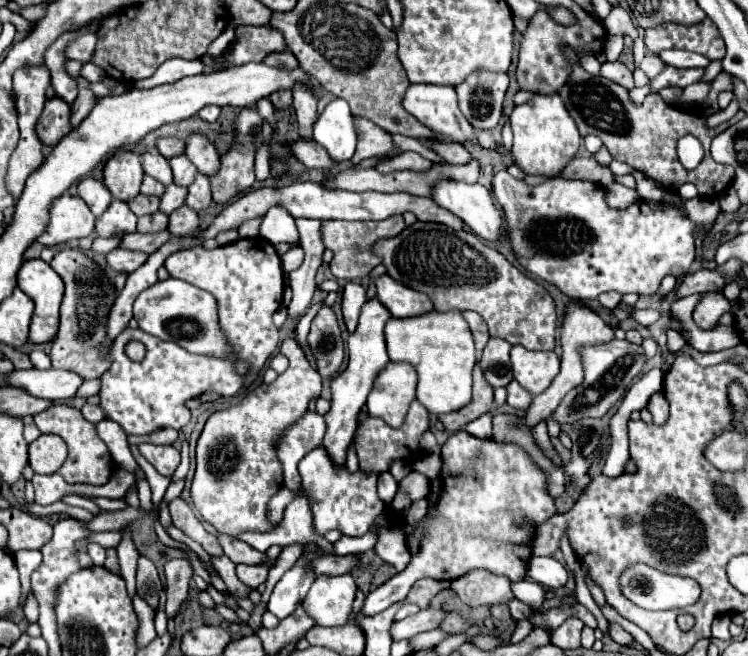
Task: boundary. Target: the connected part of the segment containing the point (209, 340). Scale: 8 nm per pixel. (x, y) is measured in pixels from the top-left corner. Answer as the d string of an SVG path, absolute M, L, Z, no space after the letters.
M168 278L164 282L156 282L154 286L142 290L142 294L138 294L134 302L134 316L144 332L174 342L186 348L188 352L214 354L214 356L230 354L222 330L218 330L218 312L214 296L188 282Z

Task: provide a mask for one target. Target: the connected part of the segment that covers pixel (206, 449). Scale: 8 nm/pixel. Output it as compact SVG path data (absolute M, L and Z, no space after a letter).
M286 336L280 344L280 352L284 352L290 360L288 370L282 372L276 382L256 386L240 404L214 412L206 420L206 426L196 444L196 474L190 488L192 502L206 522L210 522L218 532L230 536L240 536L244 532L270 532L278 528L278 524L272 524L268 520L268 502L282 486L282 466L274 452L274 438L280 430L284 430L304 414L312 396L320 396L322 378L316 370L310 368L300 344L292 336Z

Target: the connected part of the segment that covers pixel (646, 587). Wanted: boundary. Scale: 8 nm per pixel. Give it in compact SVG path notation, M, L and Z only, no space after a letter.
M636 564L636 566L628 568L622 574L620 588L622 588L622 594L628 600L632 600L634 604L638 604L642 608L652 608L652 610L682 610L682 608L694 604L700 596L700 588L694 580L664 574L664 572L660 572L656 568L650 568L646 564Z

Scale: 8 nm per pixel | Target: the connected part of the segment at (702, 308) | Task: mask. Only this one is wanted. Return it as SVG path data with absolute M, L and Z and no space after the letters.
M708 292L708 294L704 294L704 298L694 308L694 322L702 330L716 328L718 320L728 310L730 310L730 302L724 296L720 296L716 292Z

